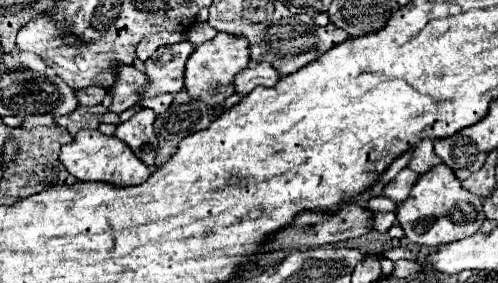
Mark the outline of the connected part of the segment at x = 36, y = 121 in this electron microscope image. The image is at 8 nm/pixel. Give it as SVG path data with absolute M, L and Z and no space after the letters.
M46 113L42 115L32 115L30 120L26 120L21 128L31 129L37 126L52 126L54 123L54 116L51 113Z

